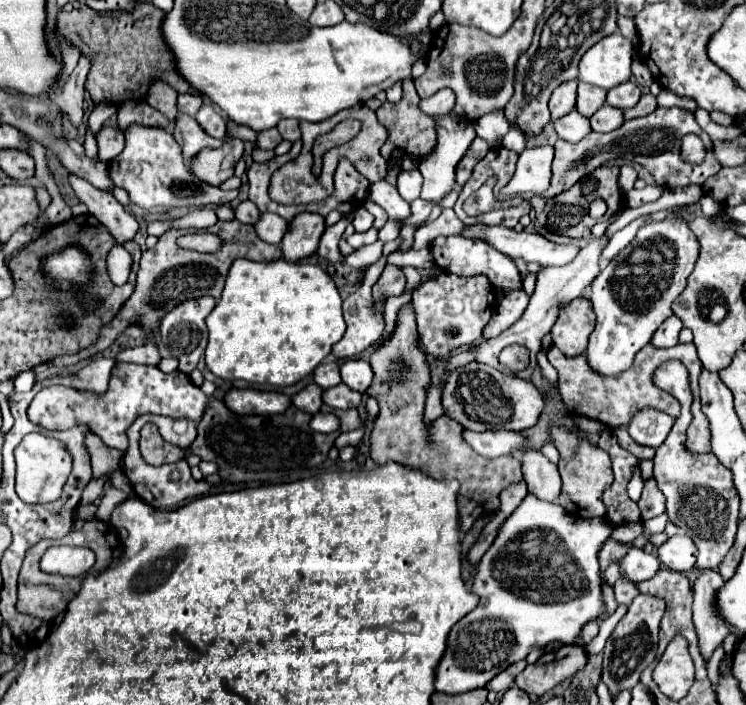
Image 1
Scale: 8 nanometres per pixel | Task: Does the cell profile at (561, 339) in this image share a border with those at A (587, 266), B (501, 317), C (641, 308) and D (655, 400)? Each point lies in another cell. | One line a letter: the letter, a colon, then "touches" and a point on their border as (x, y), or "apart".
A: touches (559, 307)
B: apart
C: touches (595, 322)
D: touches (565, 354)

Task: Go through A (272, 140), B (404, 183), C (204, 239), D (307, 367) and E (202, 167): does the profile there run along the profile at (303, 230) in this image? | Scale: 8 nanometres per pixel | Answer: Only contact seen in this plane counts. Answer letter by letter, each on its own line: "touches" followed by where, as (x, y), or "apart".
A: apart
B: apart
C: apart
D: touches (290, 261)
E: apart

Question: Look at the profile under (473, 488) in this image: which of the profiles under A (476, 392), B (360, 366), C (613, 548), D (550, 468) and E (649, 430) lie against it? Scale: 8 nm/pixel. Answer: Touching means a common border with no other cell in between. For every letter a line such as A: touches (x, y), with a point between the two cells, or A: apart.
A: touches (455, 420)
B: touches (372, 375)
C: apart
D: touches (521, 468)
E: apart

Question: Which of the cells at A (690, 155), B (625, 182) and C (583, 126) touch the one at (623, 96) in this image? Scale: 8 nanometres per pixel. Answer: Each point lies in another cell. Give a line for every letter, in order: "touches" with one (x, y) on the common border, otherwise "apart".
A: apart
B: apart
C: apart

